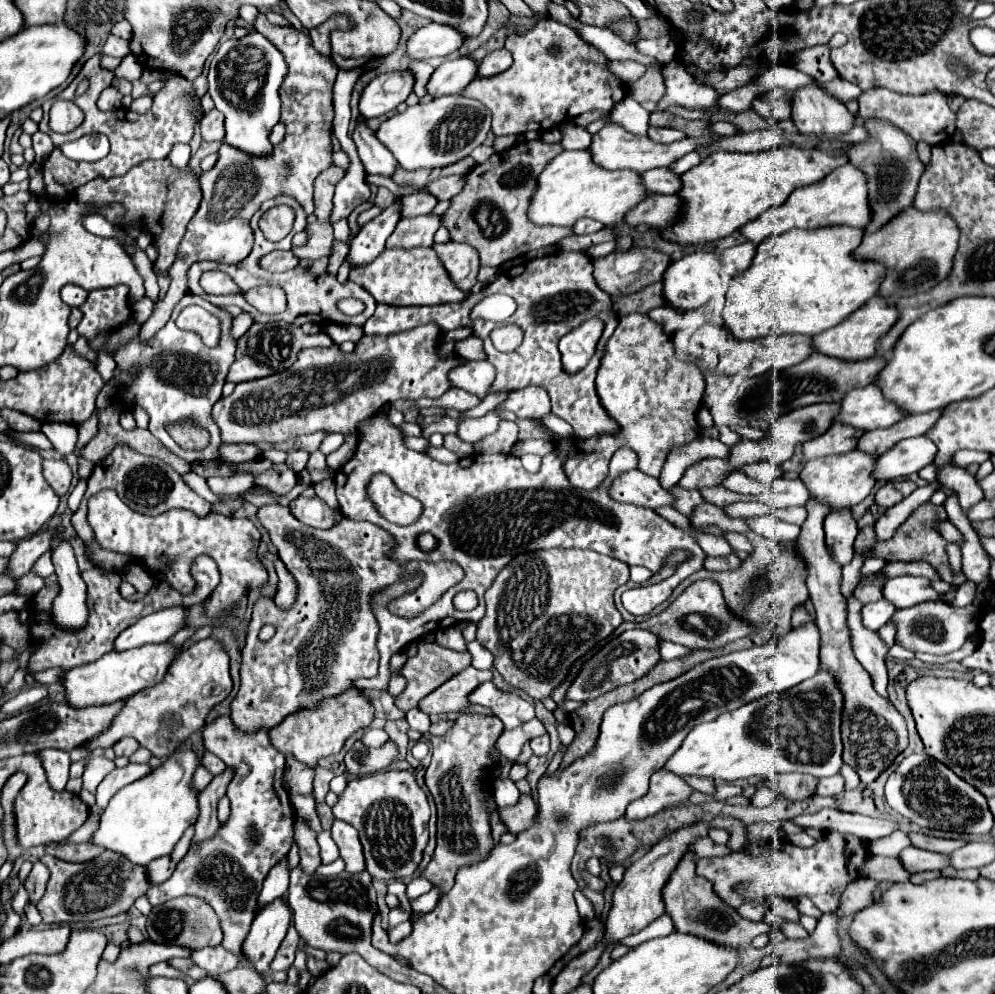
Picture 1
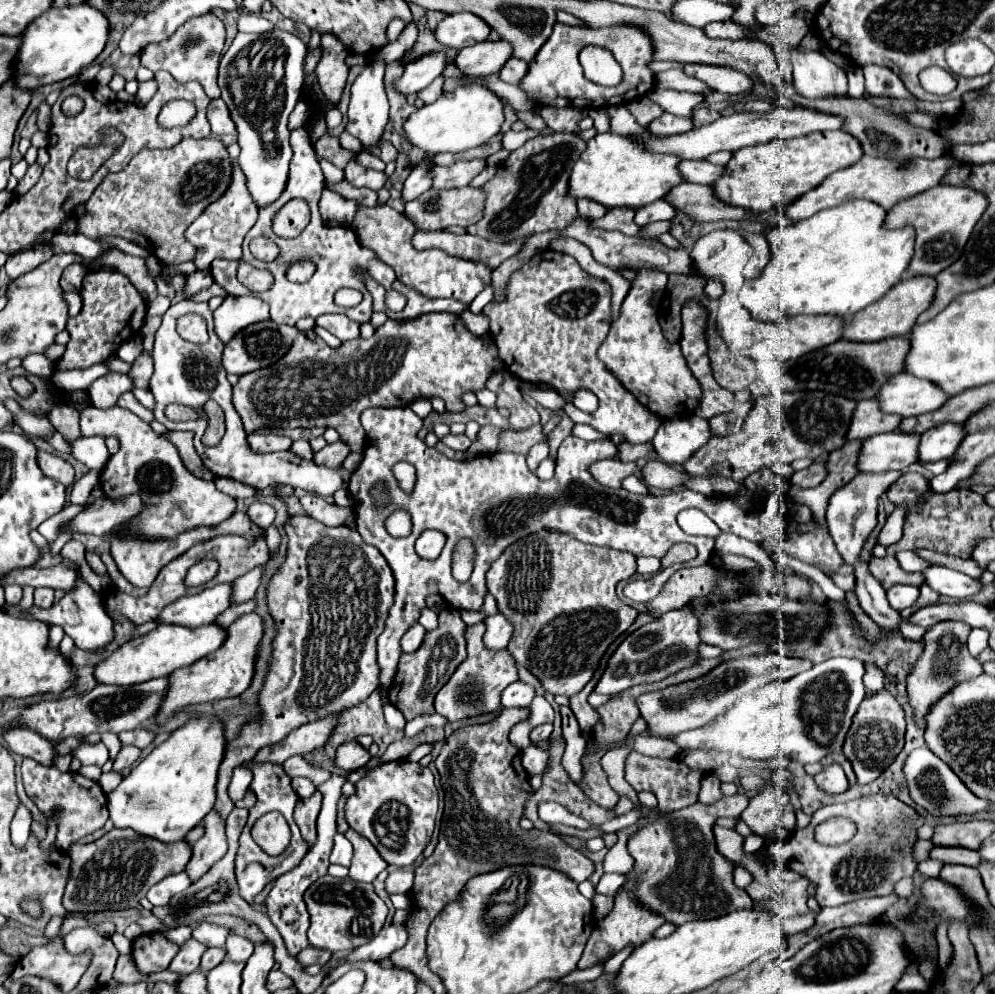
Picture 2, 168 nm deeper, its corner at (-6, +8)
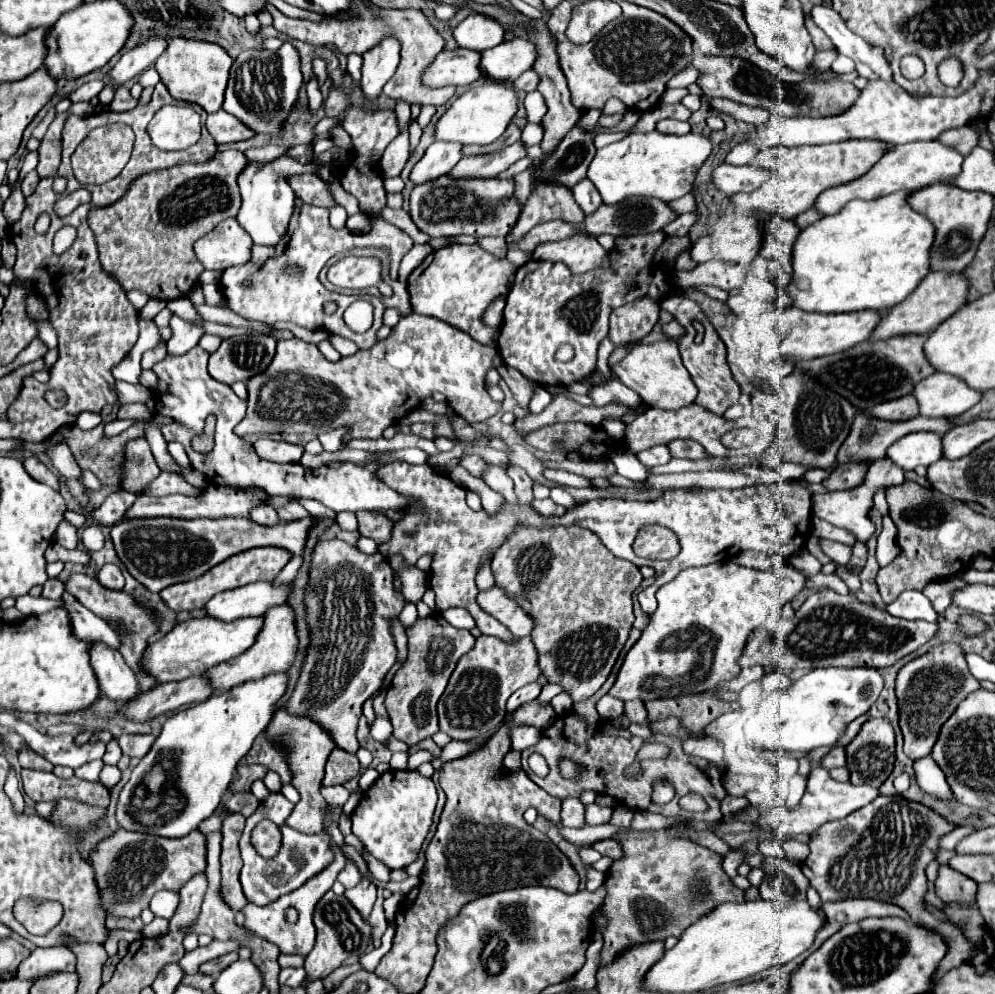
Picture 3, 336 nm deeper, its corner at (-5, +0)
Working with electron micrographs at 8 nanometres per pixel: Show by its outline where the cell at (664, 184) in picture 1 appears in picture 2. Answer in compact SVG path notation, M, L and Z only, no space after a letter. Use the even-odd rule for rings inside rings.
M683 160L679 164L679 170L683 172L683 178L687 182L709 184L709 186L725 174L725 166L717 166L707 160Z

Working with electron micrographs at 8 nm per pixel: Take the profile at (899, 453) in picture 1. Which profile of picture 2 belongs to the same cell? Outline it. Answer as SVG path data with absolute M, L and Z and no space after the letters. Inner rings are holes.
M943 422L921 434L921 446L919 446L919 460L921 462L935 462L935 460L947 460L951 458L959 444L963 442L967 430L965 424L955 422Z

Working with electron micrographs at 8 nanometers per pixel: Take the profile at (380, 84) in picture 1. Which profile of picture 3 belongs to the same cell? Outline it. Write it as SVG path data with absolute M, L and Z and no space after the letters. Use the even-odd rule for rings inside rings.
M464 48L440 52L432 64L422 72L422 84L426 88L442 86L466 86L480 78L480 54Z

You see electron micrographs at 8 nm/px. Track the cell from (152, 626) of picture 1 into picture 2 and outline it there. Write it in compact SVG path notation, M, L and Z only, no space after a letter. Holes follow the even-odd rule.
M217 584L193 596L183 596L175 604L169 604L157 620L163 624L187 624L189 628L199 624L211 624L215 618L225 612L233 600L233 584Z

